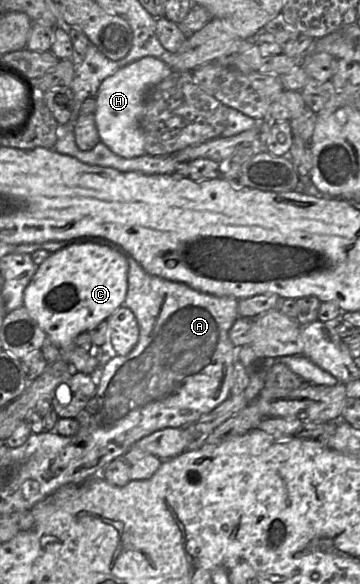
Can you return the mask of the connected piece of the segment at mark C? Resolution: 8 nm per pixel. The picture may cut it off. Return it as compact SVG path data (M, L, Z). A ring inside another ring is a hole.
M74 243L51 253L24 290L23 306L30 317L57 344L61 358L75 365L80 373L91 375L99 363L75 345L75 338L123 306L128 289L128 257L109 246Z

